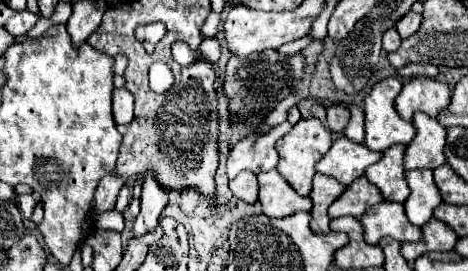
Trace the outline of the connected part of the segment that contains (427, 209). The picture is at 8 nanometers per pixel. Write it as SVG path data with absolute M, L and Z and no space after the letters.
M423 168L423 170L409 170L405 172L405 180L409 184L409 198L403 204L405 214L415 226L423 226L429 218L433 218L433 208L439 206L441 194L433 182L433 172Z

